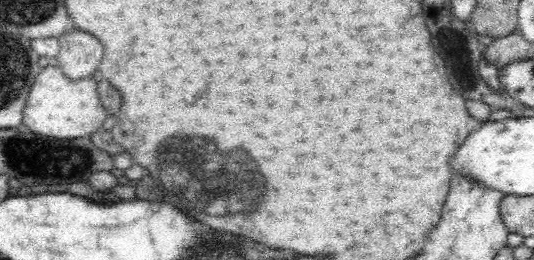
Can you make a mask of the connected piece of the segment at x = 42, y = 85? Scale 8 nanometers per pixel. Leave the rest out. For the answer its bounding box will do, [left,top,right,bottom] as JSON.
[21,66,107,141]

